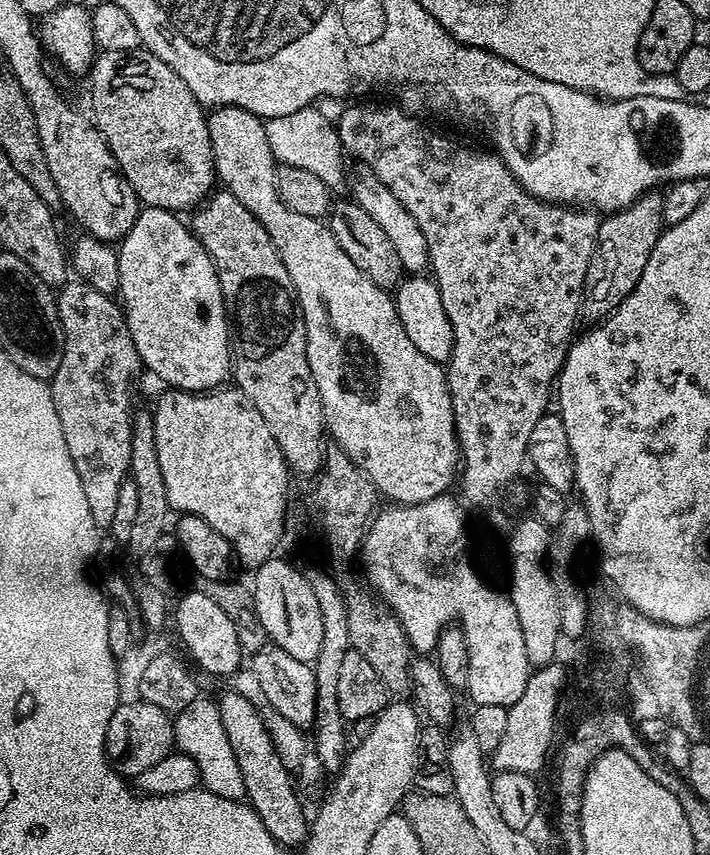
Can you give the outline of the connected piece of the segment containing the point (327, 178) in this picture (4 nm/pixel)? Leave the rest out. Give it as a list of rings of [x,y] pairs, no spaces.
[[[309,106],[302,110],[294,110],[294,114],[282,114],[281,116],[264,120],[264,125],[266,126],[266,142],[270,142],[270,150],[274,154],[277,165],[286,164],[314,174],[319,181],[326,184],[332,194],[340,194],[338,192],[342,191],[343,188],[345,191],[344,160],[346,161],[346,153],[340,147],[340,134],[335,123],[322,118],[314,106]]]

